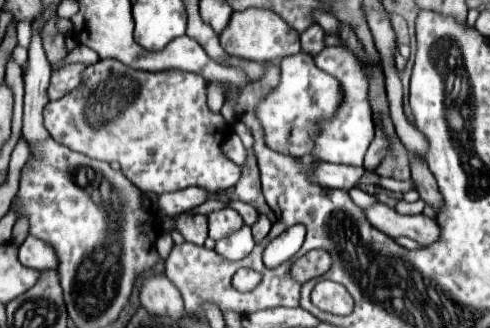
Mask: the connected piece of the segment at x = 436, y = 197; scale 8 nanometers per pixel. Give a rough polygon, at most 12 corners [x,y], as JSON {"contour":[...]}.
{"contour":[[411,159],[411,173],[421,199],[435,213],[443,209],[443,197],[427,163]]}

